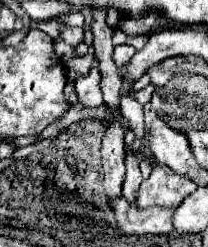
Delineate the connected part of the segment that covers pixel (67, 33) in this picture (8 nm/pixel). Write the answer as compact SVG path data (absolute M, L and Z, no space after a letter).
M62 27L60 37L68 43L68 45L80 45L84 41L84 29L82 27Z

